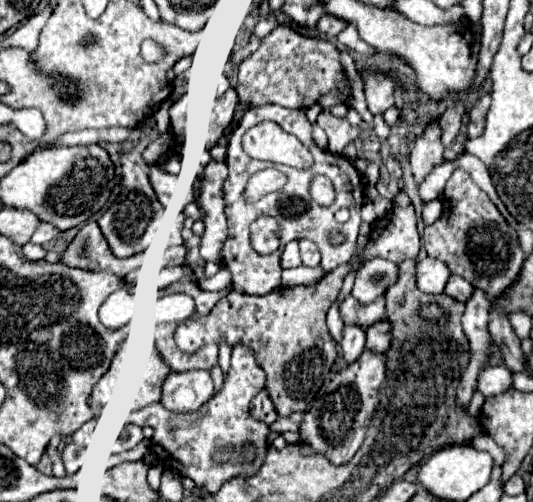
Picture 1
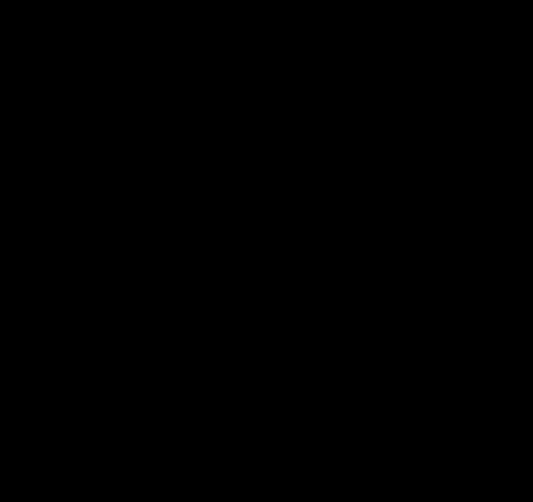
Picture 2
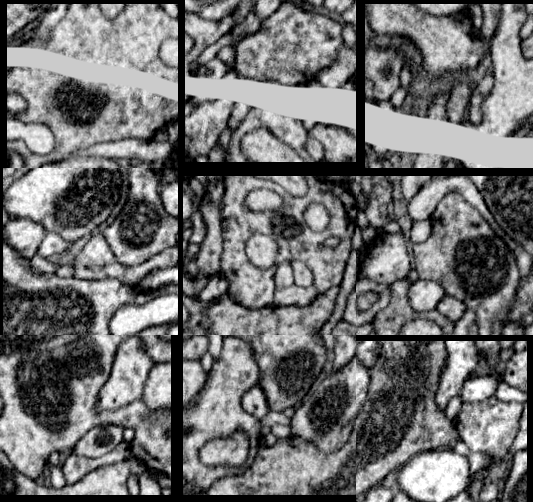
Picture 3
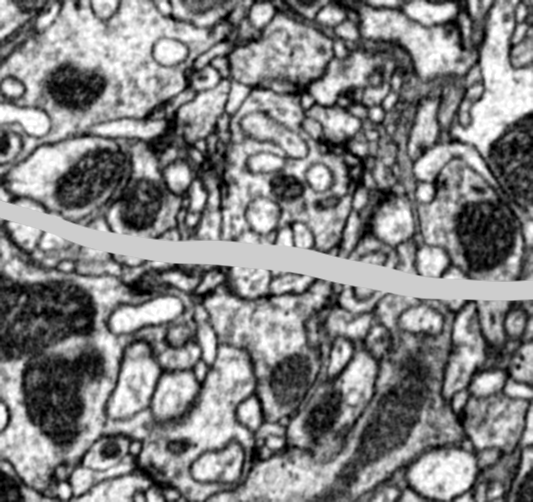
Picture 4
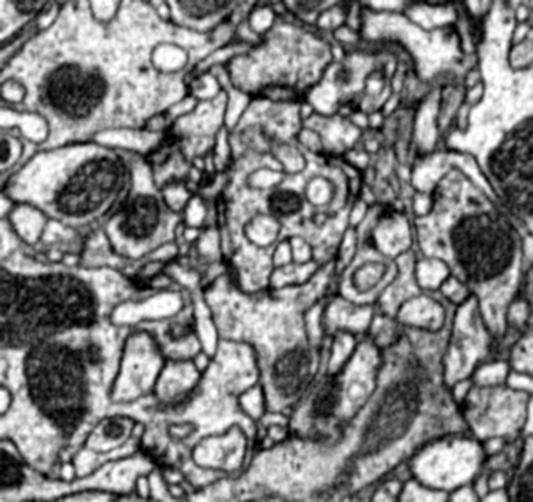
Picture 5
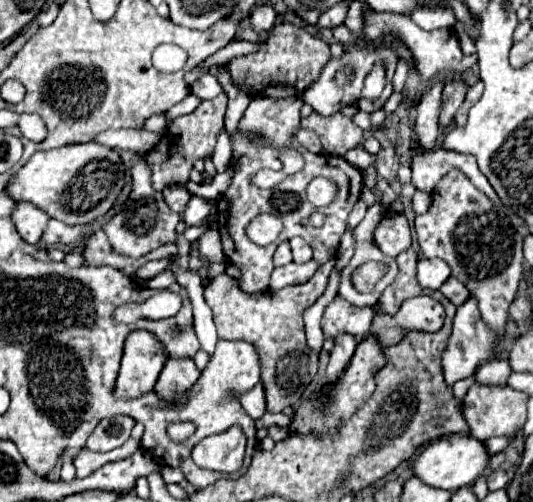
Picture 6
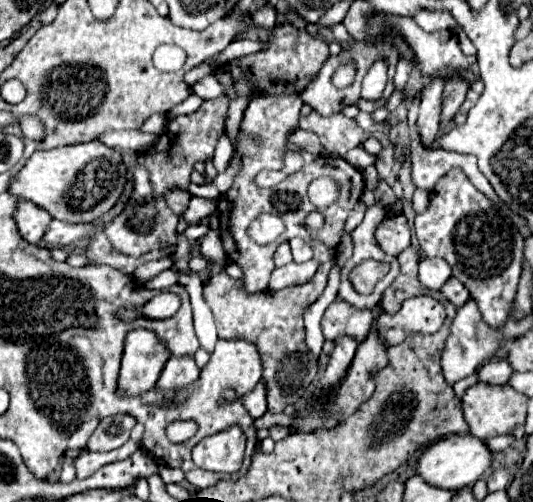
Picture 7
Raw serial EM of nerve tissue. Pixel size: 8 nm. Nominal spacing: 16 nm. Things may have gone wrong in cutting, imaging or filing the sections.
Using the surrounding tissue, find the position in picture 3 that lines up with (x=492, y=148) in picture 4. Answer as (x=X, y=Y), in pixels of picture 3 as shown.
(x=488, y=180)

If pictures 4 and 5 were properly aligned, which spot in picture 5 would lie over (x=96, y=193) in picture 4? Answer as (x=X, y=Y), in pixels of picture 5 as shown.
(x=94, y=203)

